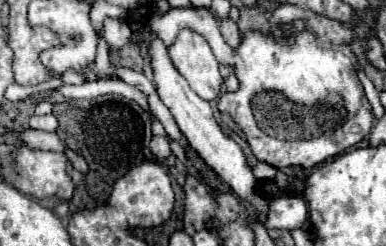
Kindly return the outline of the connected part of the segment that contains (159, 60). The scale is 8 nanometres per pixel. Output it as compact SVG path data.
M156 36L148 42L148 54L150 54L150 60L152 60L152 72L154 72L154 84L156 84L156 90L158 90L158 96L160 100L168 106L170 114L174 116L174 120L178 122L182 134L186 136L188 144L200 154L200 158L224 180L232 186L232 190L244 198L244 200L250 200L256 210L260 212L260 222L264 220L264 214L266 214L266 206L268 206L268 200L264 200L262 196L258 196L254 192L256 188L256 178L252 174L252 168L248 168L246 164L246 156L242 152L242 148L232 142L224 132L222 128L216 124L214 116L212 116L212 108L206 100L202 100L194 90L190 90L186 78L176 70L176 66L172 64L170 56L168 56L168 48L166 44Z

